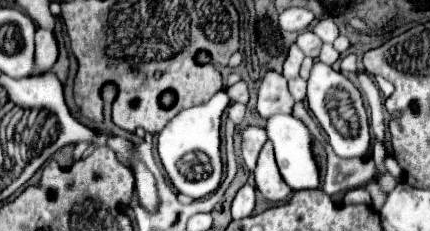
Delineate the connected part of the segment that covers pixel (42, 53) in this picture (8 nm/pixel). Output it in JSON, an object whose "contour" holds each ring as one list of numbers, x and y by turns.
{"contour":[[38,29,36,31,36,73,46,73,58,59,58,43,52,31]]}

